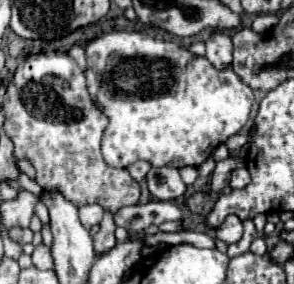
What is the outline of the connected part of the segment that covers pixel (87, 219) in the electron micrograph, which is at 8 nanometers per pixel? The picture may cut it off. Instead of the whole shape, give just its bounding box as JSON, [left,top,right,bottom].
[80,205,104,229]

